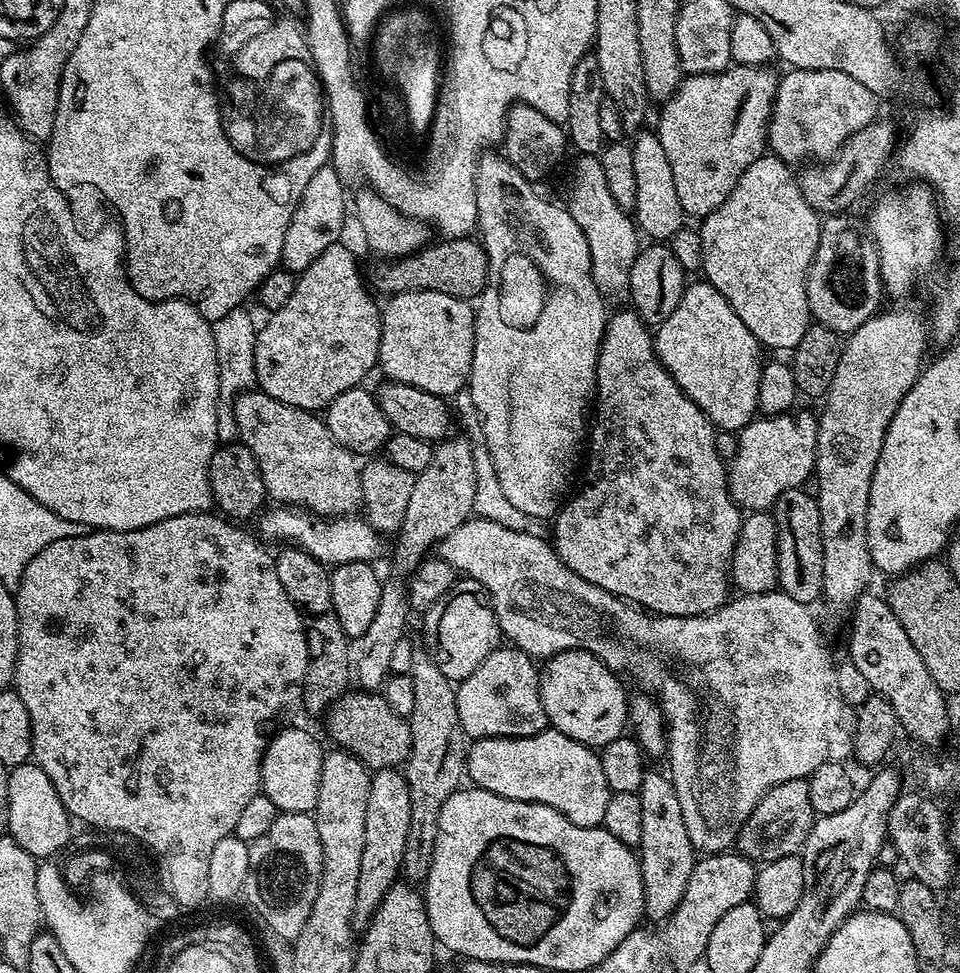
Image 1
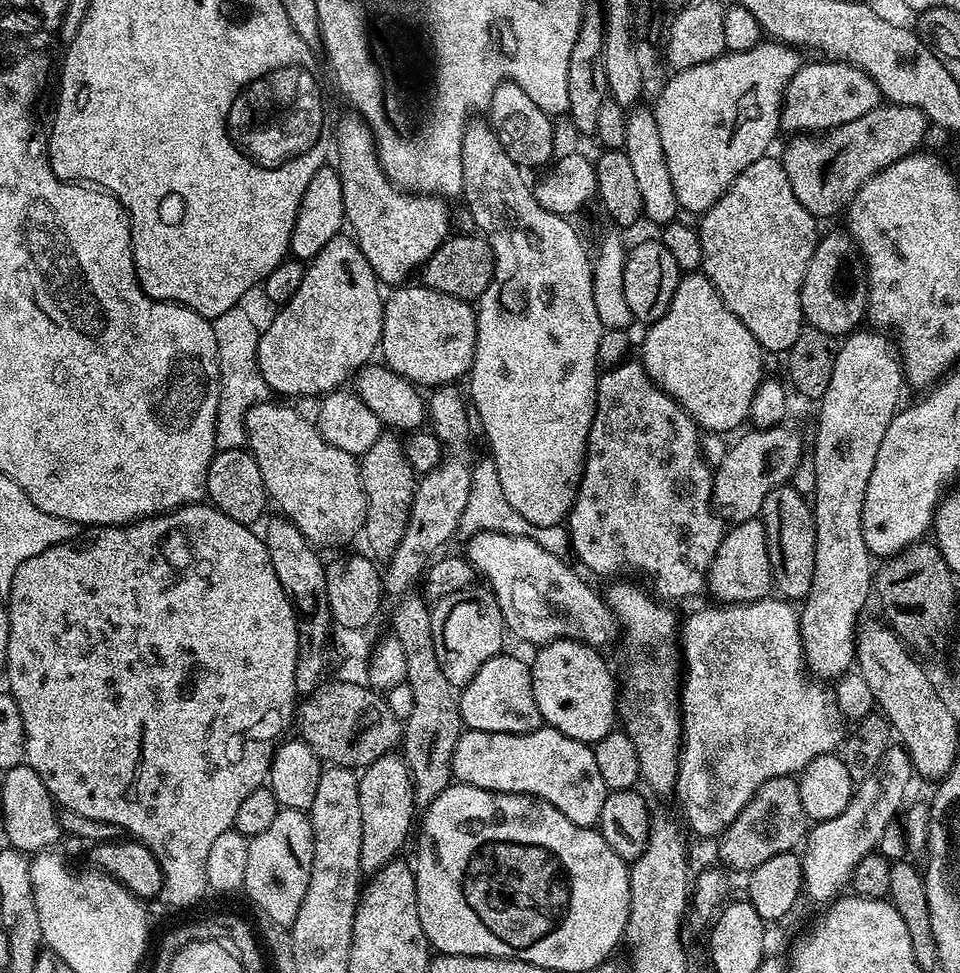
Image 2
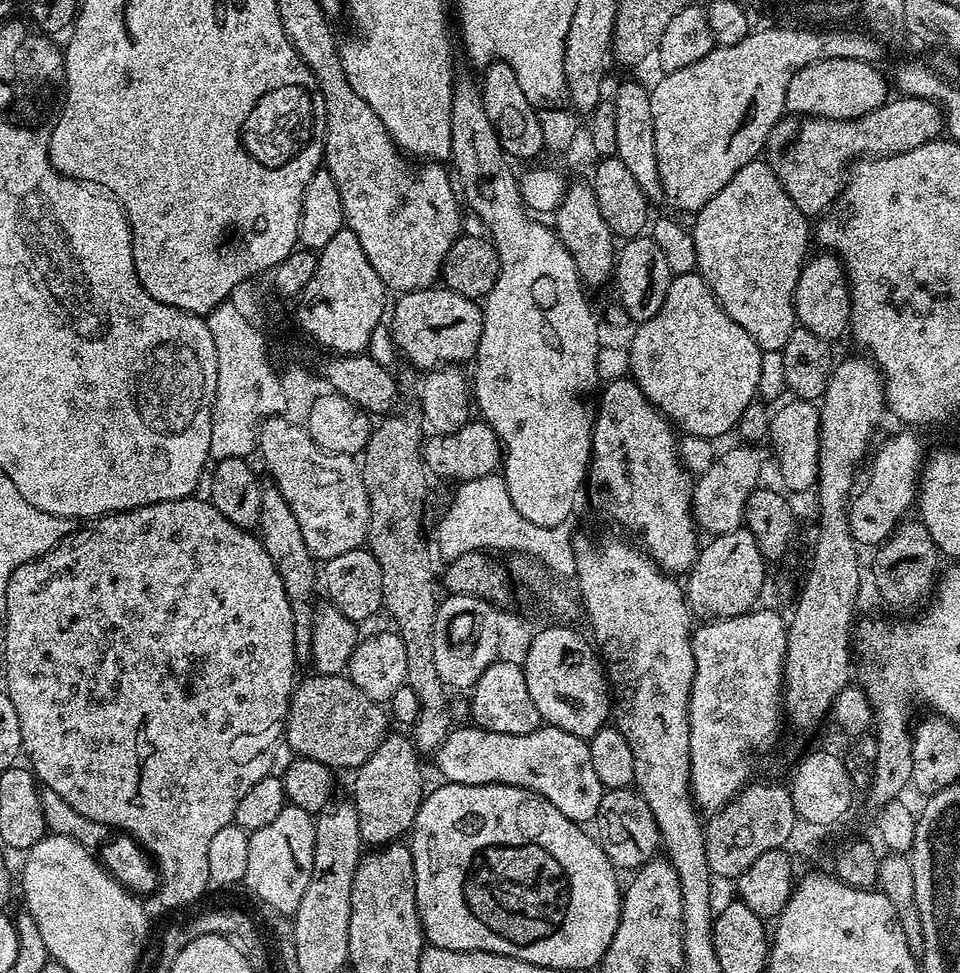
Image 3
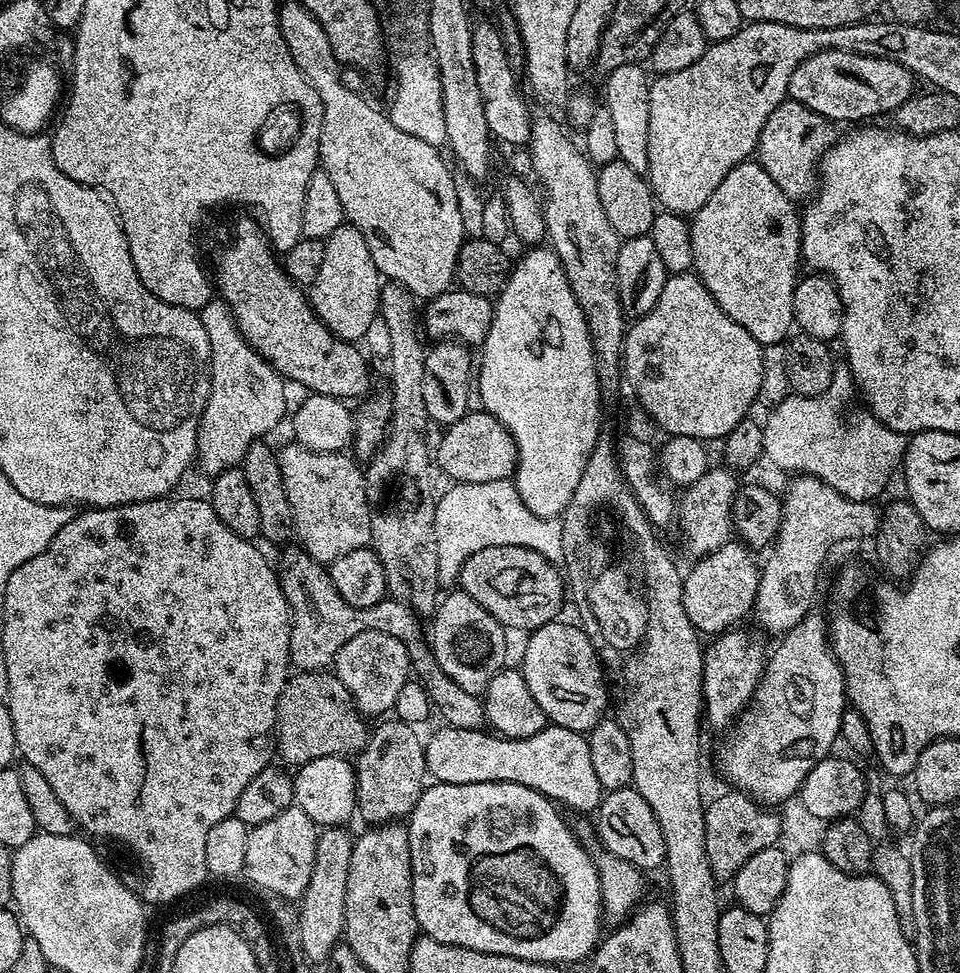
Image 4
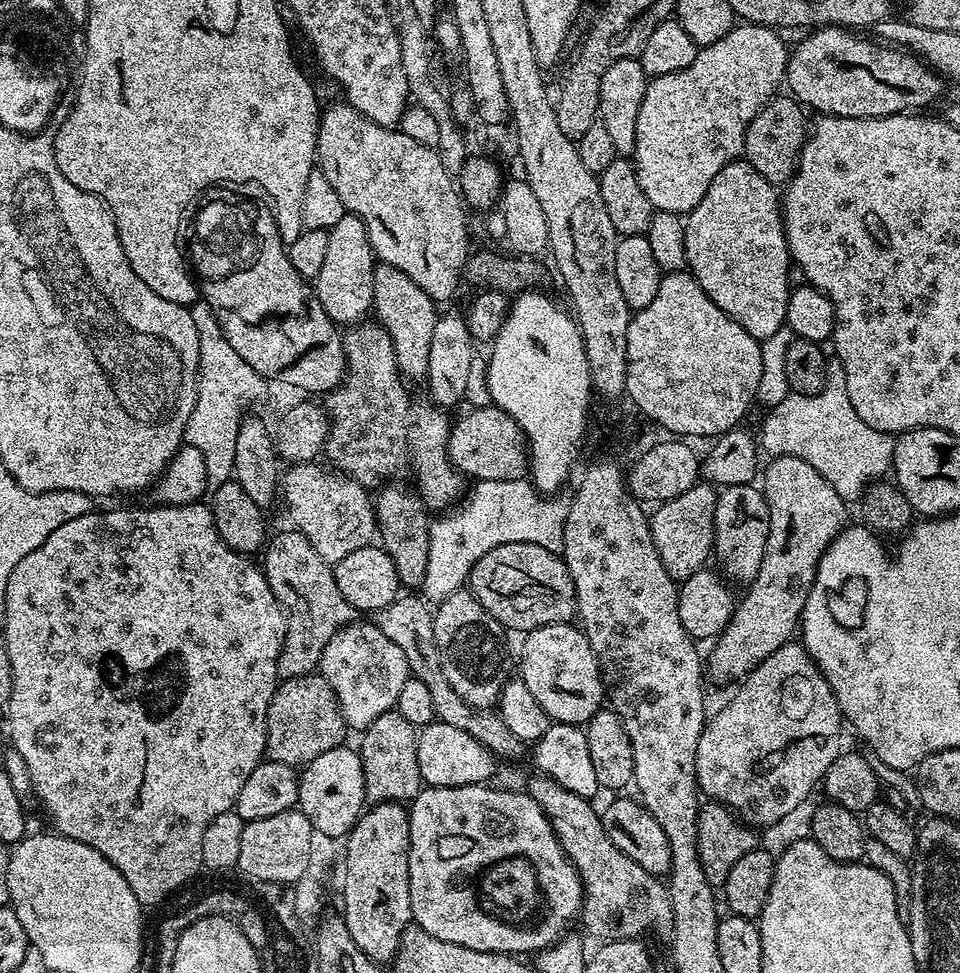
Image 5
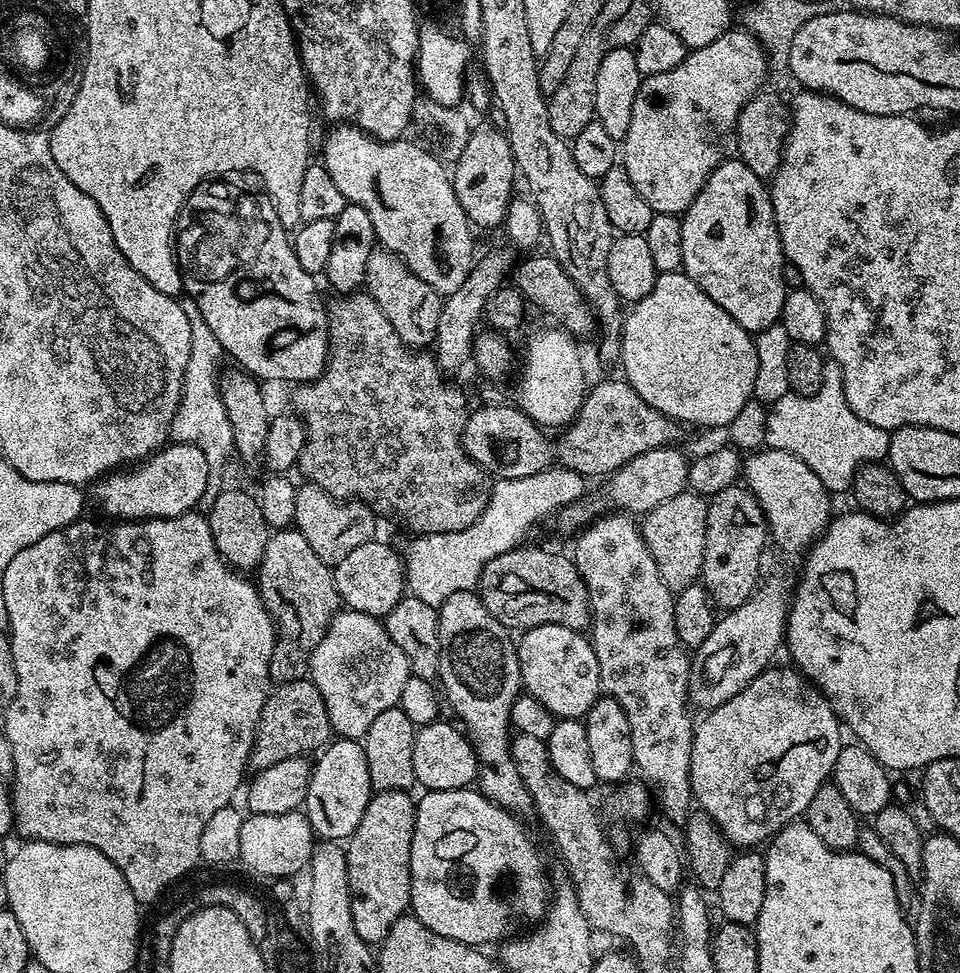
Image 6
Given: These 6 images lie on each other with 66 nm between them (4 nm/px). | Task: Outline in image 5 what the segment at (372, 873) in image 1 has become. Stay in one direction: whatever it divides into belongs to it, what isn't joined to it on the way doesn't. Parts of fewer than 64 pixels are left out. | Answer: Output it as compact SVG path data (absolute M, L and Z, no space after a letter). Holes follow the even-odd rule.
M390 711L382 718L374 718L358 743L362 778L364 779L364 799L369 805L385 804L391 800L411 802L420 793L422 781L418 770L418 730L402 714Z

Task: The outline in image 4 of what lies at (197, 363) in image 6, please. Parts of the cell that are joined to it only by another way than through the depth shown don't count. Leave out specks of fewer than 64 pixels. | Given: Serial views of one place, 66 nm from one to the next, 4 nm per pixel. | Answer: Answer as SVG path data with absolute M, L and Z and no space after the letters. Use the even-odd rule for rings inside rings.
M213 298L198 315L210 343L211 358L209 360L209 380L211 389L208 392L207 404L203 408L199 422L199 437L196 439L197 455L201 458L208 477L214 478L226 469L239 467L244 460L245 452L251 444L274 429L282 420L286 410L286 382L273 368L272 364L262 359L246 342L237 328L236 320L228 308L228 304L219 298Z

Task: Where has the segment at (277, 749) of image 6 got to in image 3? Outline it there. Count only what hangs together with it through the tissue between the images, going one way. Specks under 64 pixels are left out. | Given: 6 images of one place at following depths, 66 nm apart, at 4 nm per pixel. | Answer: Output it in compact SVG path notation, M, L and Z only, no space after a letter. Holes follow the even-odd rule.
M311 674L292 689L283 739L288 740L297 757L322 762L328 768L355 770L374 754L389 735L390 716L377 701L366 698L344 674Z

